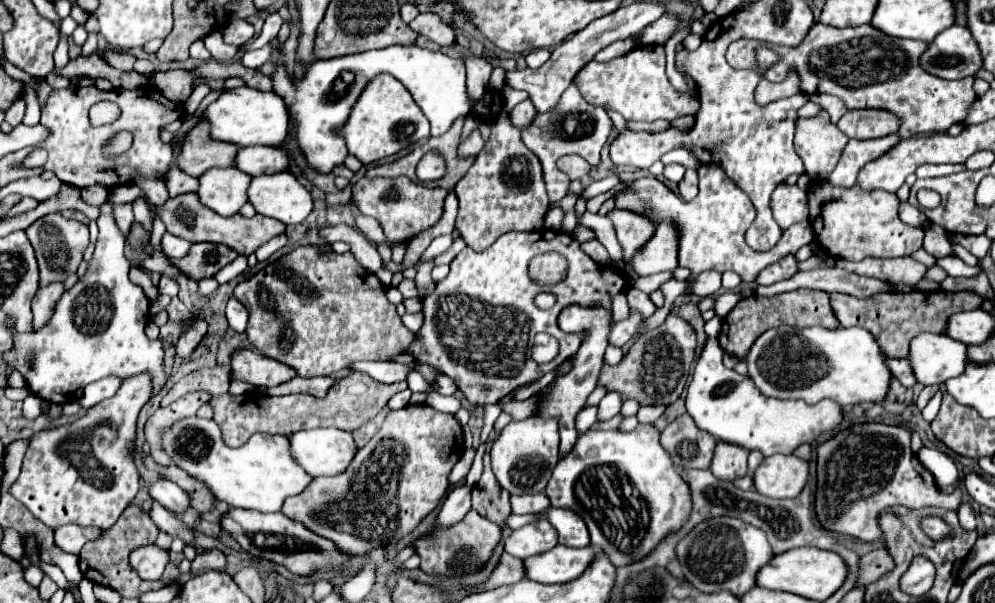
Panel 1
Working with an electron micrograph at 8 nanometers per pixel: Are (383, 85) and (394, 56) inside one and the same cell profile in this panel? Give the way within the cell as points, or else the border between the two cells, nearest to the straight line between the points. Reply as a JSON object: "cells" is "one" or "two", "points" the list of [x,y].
{"cells":"two","points":[[359,98],[362,92],[365,92],[366,86],[374,78],[382,74],[387,74],[400,80],[410,91],[410,94]]}

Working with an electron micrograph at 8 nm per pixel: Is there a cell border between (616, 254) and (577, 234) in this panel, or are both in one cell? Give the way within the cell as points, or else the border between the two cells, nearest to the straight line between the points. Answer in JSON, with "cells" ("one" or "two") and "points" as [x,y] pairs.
{"cells":"two","points":[[579,223],[583,224],[584,226],[588,226],[588,228],[592,228],[592,230],[595,230],[597,234],[597,239]]}

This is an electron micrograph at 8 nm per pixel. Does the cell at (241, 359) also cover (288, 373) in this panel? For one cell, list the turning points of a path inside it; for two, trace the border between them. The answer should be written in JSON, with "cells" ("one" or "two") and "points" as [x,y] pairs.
{"cells":"one","points":[[264,366]]}

